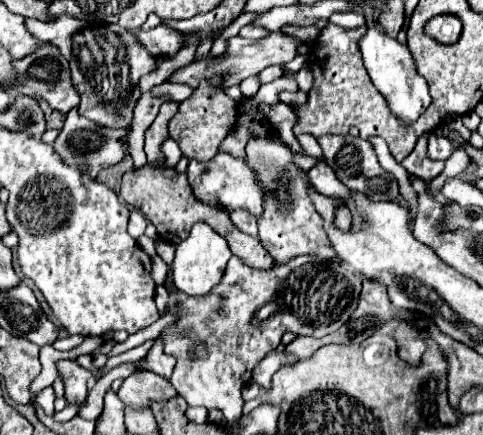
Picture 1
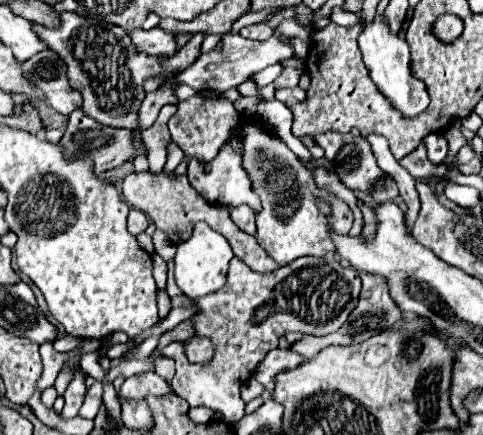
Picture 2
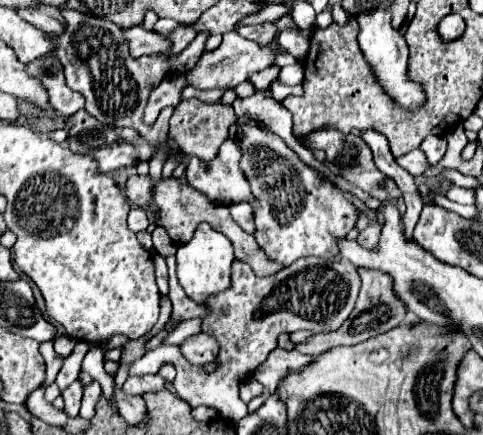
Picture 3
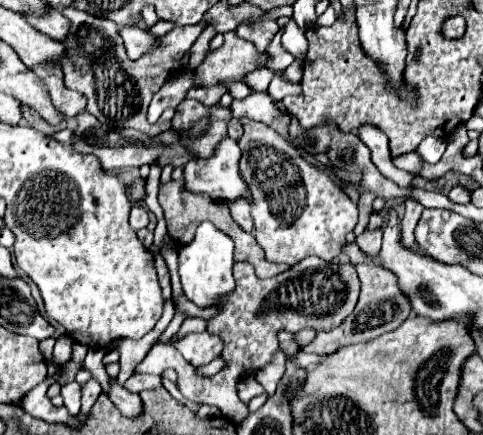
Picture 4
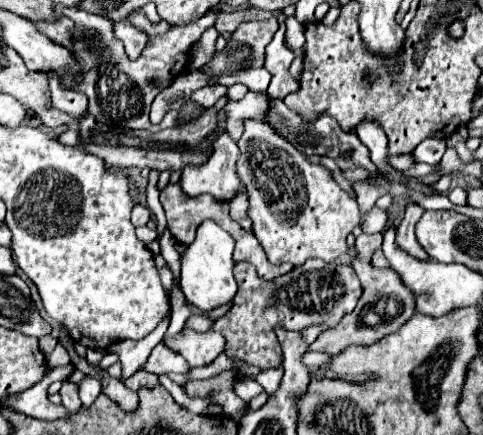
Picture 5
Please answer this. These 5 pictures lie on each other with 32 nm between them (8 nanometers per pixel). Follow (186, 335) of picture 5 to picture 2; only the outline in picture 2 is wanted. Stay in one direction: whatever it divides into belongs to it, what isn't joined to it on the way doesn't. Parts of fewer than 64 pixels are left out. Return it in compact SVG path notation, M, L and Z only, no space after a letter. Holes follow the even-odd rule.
M194 336L194 338L190 338L186 342L184 352L186 352L186 358L190 362L200 362L202 364L202 362L212 360L212 356L214 356L214 344L206 336Z

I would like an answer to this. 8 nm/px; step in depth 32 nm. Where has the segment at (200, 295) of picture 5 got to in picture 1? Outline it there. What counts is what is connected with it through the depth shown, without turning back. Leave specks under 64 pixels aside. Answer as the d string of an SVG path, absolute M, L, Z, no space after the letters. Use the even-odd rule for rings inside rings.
M206 222L194 224L190 236L176 246L174 258L174 284L188 296L204 296L222 282L228 260L232 258L228 242L214 232Z

